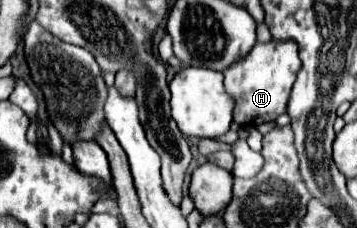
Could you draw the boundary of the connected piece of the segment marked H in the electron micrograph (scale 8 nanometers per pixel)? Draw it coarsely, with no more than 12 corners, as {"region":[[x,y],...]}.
{"region":[[295,41],[257,43],[223,71],[233,121],[287,109],[301,59]]}

